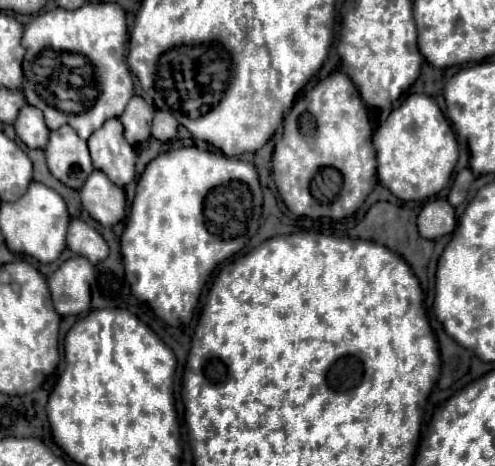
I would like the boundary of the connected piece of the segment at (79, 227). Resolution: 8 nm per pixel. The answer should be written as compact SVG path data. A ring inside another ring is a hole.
M73 218L69 224L67 248L73 254L89 258L93 264L101 262L109 254L109 248L107 248L107 242L103 240L103 236L93 226L83 222L81 218Z

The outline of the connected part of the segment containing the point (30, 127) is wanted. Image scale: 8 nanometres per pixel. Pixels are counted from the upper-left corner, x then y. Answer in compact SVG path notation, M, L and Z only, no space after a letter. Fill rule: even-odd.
M25 104L15 120L15 132L17 138L27 146L27 148L45 148L49 140L49 128L45 126L43 112L39 108Z

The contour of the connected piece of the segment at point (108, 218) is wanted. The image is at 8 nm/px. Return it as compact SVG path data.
M93 170L79 190L81 204L93 220L103 226L113 226L125 216L125 192L121 186L111 184L107 176Z

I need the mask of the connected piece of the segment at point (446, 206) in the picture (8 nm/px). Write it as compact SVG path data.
M445 198L427 202L417 216L419 234L427 240L435 240L445 234L451 234L455 230L455 224L457 224L455 208Z

